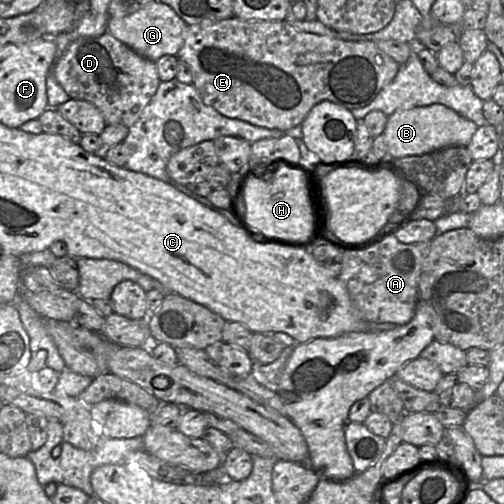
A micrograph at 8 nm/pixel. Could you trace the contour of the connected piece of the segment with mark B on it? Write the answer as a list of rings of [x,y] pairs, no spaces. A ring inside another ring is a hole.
[[[442,104],[414,107],[395,111],[388,116],[383,132],[388,154],[397,159],[405,156],[423,155],[450,146],[466,147],[478,126]]]

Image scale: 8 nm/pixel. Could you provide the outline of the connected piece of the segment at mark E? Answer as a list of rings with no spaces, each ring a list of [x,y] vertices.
[[[232,17],[221,21],[203,22],[186,26],[183,30],[183,38],[183,46],[176,56],[179,62],[185,62],[189,65],[193,75],[192,85],[196,88],[204,104],[211,106],[228,118],[239,119],[255,126],[283,131],[300,125],[310,110],[324,100],[334,102],[350,110],[368,105],[395,78],[400,68],[400,65],[384,53],[374,41],[347,41],[340,38],[303,32],[294,28],[286,20],[244,20]]]

